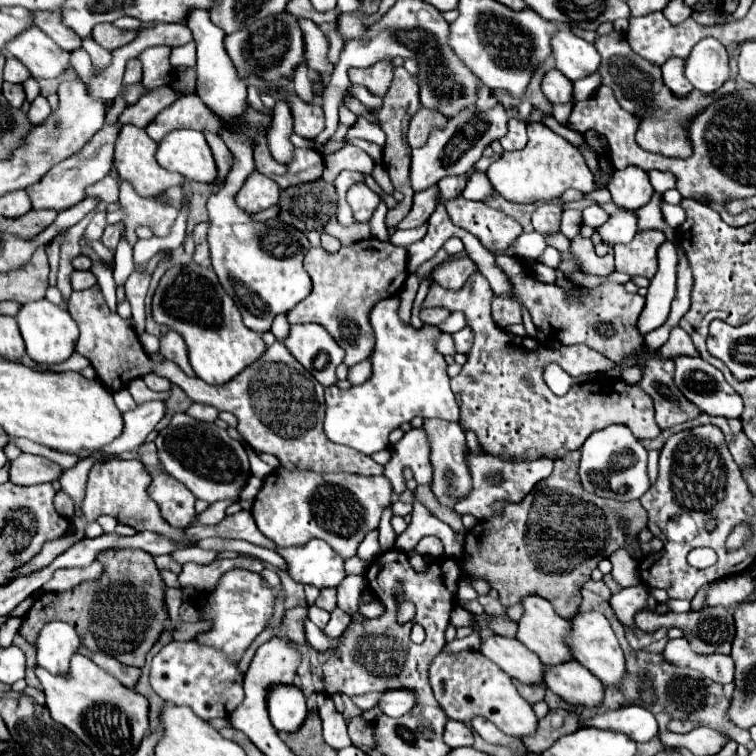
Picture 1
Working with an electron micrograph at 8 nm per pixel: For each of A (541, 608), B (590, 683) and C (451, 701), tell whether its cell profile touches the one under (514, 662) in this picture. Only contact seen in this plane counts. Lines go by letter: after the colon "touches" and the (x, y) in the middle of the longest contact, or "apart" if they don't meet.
A: touches (529, 649)
B: touches (542, 674)
C: touches (495, 664)

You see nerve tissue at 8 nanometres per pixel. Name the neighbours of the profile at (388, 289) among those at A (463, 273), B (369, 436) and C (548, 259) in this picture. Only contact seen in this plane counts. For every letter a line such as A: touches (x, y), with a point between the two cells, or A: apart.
A: apart
B: touches (371, 323)
C: apart

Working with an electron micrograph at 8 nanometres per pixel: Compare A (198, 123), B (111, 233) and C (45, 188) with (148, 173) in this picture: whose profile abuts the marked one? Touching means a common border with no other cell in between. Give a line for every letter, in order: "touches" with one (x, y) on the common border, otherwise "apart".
A: touches (149, 136)
B: apart
C: touches (113, 147)

